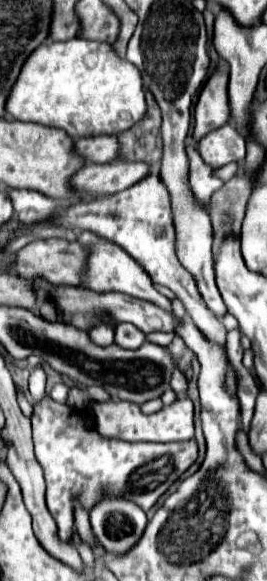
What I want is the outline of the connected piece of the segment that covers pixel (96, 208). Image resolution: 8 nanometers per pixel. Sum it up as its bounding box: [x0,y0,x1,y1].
[50,167,226,351]

